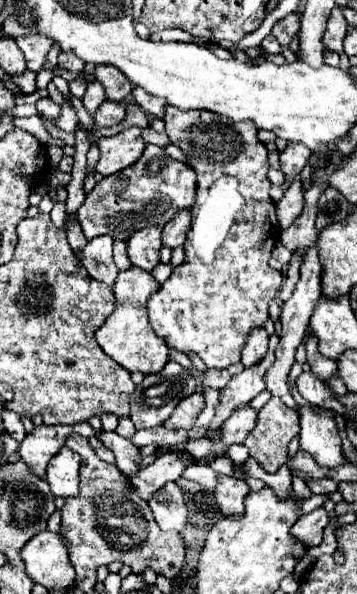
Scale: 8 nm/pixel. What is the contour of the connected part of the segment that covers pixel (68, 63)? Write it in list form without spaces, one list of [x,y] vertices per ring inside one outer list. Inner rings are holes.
[[[60,53],[60,55],[58,55],[58,67],[68,69],[68,71],[72,71],[72,73],[82,73],[84,63],[82,63],[76,55],[72,55],[72,53]]]

